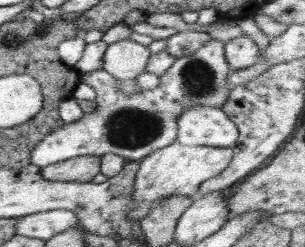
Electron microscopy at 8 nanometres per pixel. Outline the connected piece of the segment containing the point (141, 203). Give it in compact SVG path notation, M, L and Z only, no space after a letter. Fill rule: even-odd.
M177 140L171 145L156 149L139 161L140 168L137 170L133 194L131 194L134 208L130 209L128 218L140 223L152 206L157 205L157 201L165 197L196 198L202 183L219 175L229 165L233 152L232 147L220 148L205 145L193 147L183 145Z

